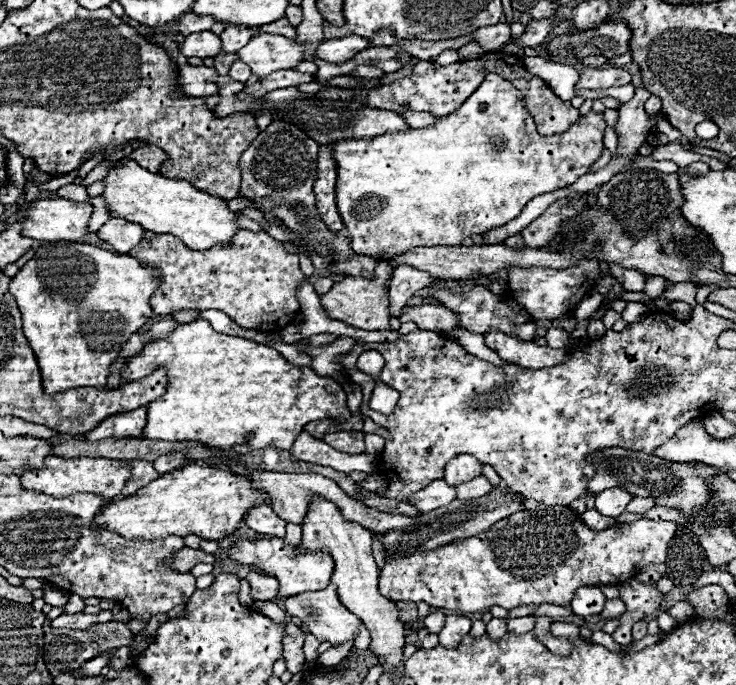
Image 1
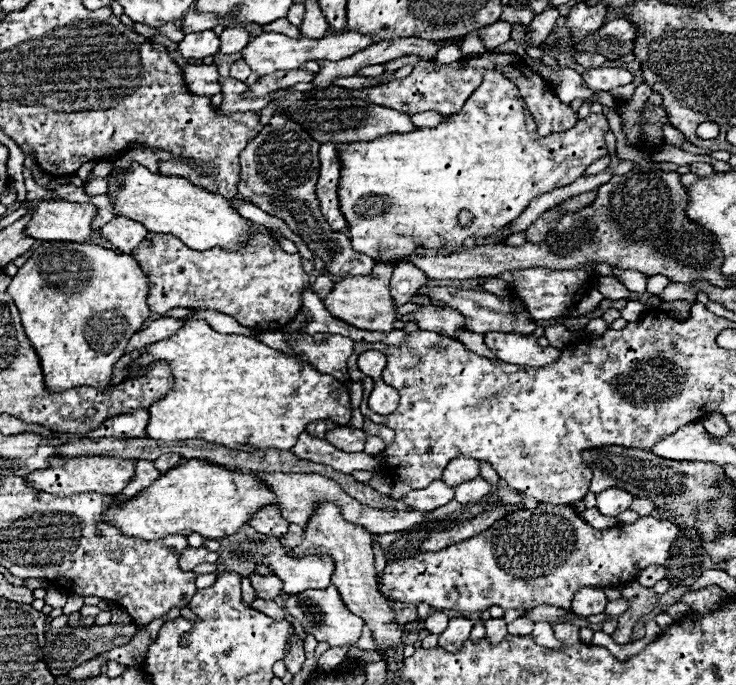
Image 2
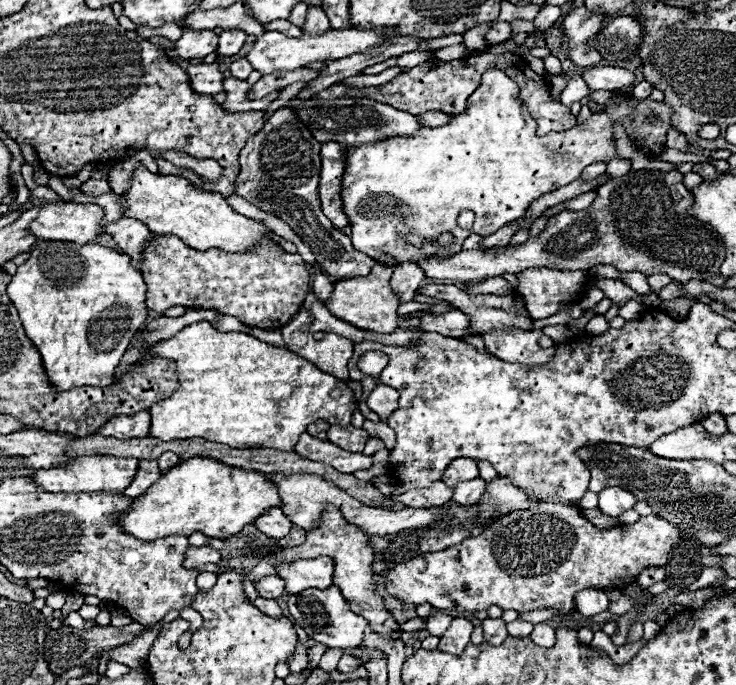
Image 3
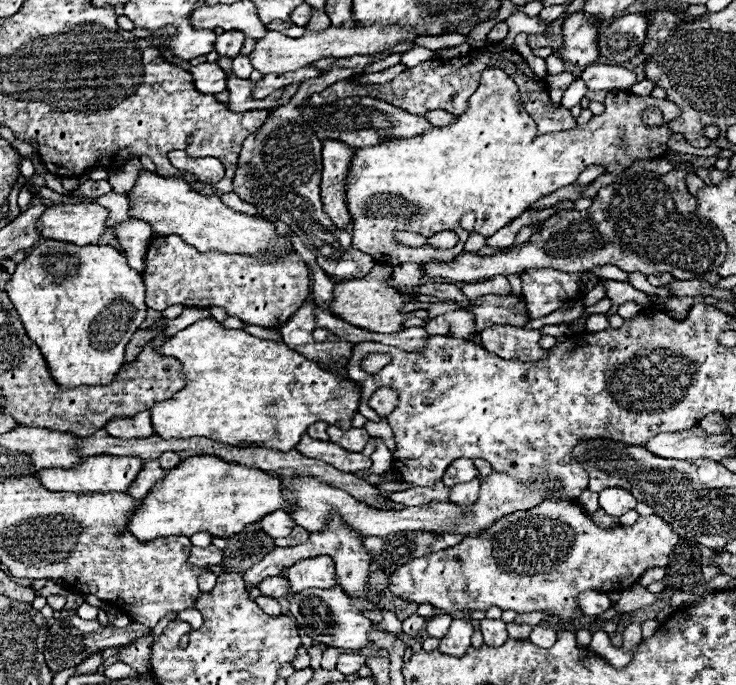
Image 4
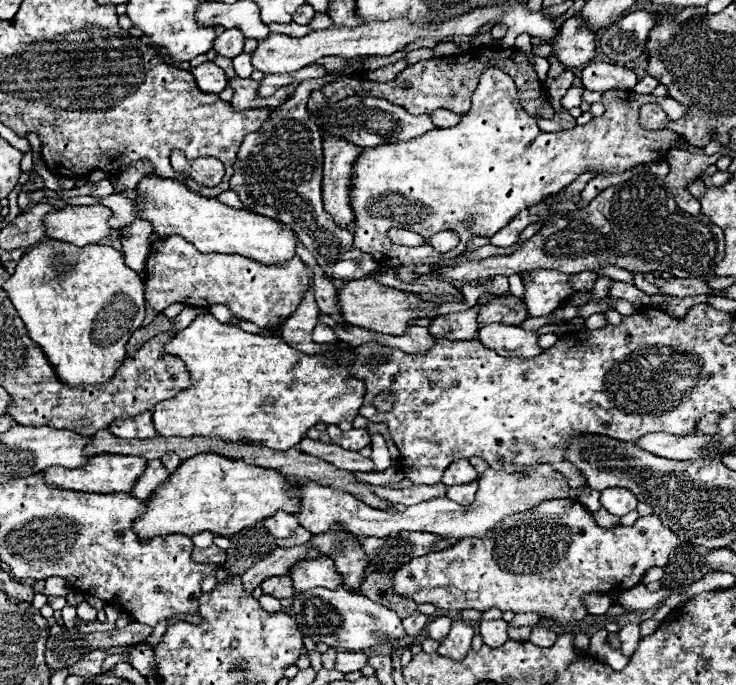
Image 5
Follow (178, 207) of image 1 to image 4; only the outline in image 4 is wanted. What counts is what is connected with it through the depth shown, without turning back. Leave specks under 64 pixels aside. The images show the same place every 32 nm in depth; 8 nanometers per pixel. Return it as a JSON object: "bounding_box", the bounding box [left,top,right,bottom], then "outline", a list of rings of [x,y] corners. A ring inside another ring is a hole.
{"bounding_box":[130,172,294,258],"outline":[[[142,172],[136,186],[130,190],[130,214],[134,218],[140,218],[144,222],[148,222],[154,230],[154,234],[158,236],[172,236],[178,234],[184,238],[184,242],[192,244],[194,248],[198,248],[200,252],[228,252],[228,254],[246,254],[246,256],[254,256],[254,258],[270,258],[272,254],[276,258],[284,258],[294,254],[292,240],[288,236],[282,236],[276,232],[276,226],[272,222],[268,222],[266,218],[256,218],[256,216],[248,216],[244,212],[236,212],[232,208],[228,208],[220,196],[204,196],[200,192],[194,192],[188,182],[178,180],[178,178],[162,178],[154,172]]]}

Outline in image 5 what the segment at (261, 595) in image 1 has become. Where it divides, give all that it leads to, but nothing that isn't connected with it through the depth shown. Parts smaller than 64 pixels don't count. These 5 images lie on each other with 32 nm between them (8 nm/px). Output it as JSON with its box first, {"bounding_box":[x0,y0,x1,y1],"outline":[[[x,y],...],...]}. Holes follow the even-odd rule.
{"bounding_box":[260,576,294,598],"outline":[[[272,576],[272,578],[266,578],[262,584],[260,584],[262,592],[264,594],[270,594],[274,598],[294,598],[294,586],[292,586],[292,578],[290,576]]]}

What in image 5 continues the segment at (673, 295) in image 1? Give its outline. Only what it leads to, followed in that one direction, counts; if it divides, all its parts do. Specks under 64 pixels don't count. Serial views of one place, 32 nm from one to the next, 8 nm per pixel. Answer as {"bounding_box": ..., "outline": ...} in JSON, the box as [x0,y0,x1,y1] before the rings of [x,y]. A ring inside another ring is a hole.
{"bounding_box":[633,273,664,296],"outline":[[[634,273],[633,283],[639,290],[642,290],[650,296],[654,294],[664,294],[662,290],[656,288],[656,286],[650,284],[647,280],[645,280],[642,273]]]}

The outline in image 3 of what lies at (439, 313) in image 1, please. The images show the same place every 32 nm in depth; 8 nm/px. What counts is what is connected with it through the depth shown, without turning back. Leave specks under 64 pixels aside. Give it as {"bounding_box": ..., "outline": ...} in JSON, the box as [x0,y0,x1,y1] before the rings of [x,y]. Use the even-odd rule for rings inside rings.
{"bounding_box":[422,310,472,338],"outline":[[[450,310],[438,316],[432,316],[430,312],[426,312],[422,318],[422,330],[424,332],[436,332],[442,336],[450,336],[450,338],[462,338],[466,334],[472,334],[472,328],[468,324],[468,314],[460,312],[460,310]]]}

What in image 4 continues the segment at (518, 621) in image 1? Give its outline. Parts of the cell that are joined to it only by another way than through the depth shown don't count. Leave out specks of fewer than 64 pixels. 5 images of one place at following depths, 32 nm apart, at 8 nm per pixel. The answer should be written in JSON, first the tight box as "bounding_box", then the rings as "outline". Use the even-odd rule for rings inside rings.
{"bounding_box":[508,622,532,640],"outline":[[[514,622],[508,624],[508,634],[510,634],[510,638],[524,640],[524,638],[530,636],[530,632],[532,632],[532,626],[528,626],[528,624],[514,624]]]}

